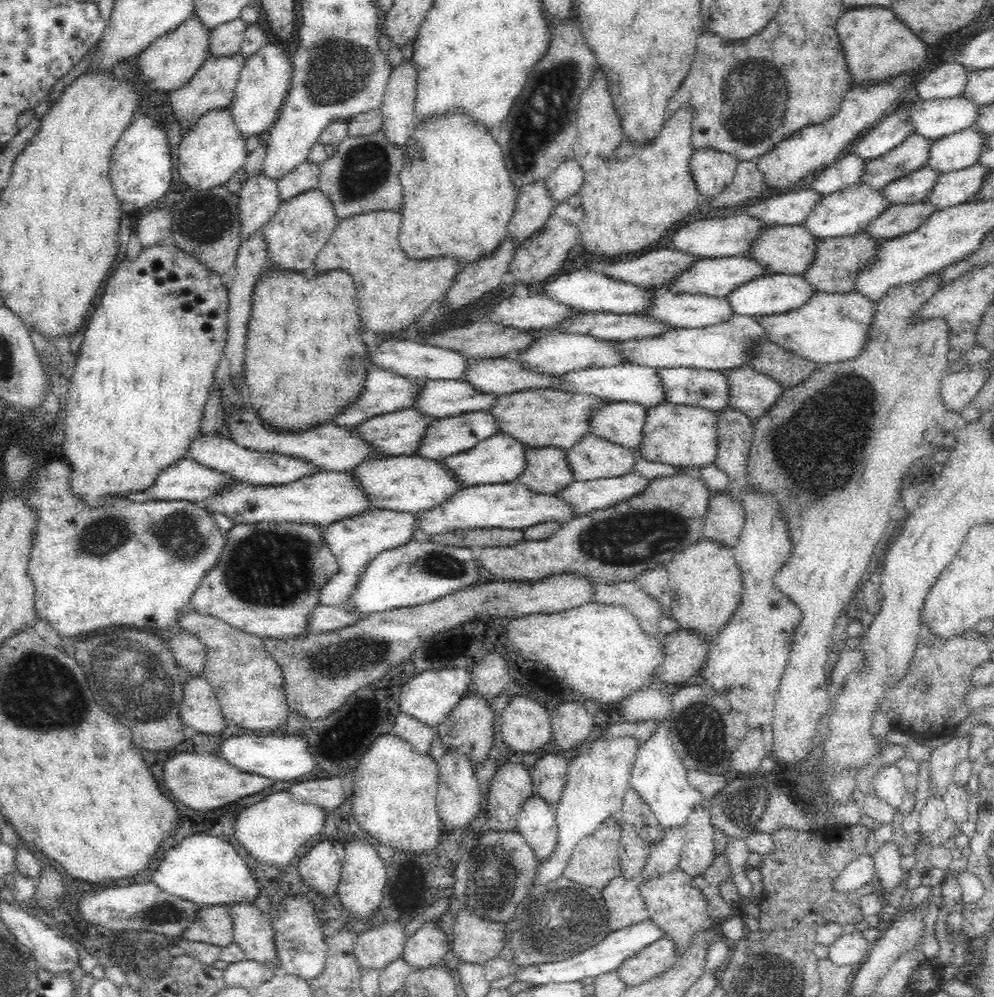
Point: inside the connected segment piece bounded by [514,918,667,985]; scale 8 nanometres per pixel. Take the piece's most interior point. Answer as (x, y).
(608, 955)

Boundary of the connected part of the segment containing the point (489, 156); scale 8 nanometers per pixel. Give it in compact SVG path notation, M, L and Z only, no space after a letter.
M448 113L446 117L438 121L432 121L431 124L419 124L416 126L414 134L409 138L407 145L403 148L404 167L400 171L399 179L403 190L403 204L401 205L400 228L398 242L400 249L404 251L404 256L409 261L428 262L438 257L450 257L457 263L457 271L460 272L468 264L476 264L481 258L490 256L508 237L508 225L515 211L516 190L512 186L512 179L508 176L508 169L504 164L504 157L500 150L500 145L496 140L486 134L480 125L472 125L464 113Z

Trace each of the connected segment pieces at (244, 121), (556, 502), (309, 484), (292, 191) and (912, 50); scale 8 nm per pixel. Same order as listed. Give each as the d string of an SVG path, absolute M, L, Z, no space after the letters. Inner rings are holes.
M273 42L266 43L258 52L245 58L236 80L234 94L226 108L232 119L232 128L236 129L236 133L240 133L242 139L258 136L274 126L282 102L289 91L292 72L292 62L287 57L284 46Z
M520 481L502 484L472 485L459 490L439 508L419 512L419 529L415 532L418 540L428 540L430 534L438 534L456 528L489 528L523 530L540 523L556 523L560 526L576 518L579 511L566 498L558 495L540 494Z
M320 471L295 480L287 485L236 485L220 497L199 502L202 508L208 506L225 514L236 525L252 522L272 522L289 520L290 522L318 522L329 525L347 518L360 517L376 509L370 494L364 490L363 483L355 474L349 472Z
M309 160L299 164L294 170L276 181L276 185L278 185L278 201L285 203L295 199L299 194L316 189L319 184L319 174L319 164Z
M891 8L845 9L837 24L836 32L851 86L868 89L874 85L887 85L900 75L917 72L918 66L927 58L924 42L896 18Z

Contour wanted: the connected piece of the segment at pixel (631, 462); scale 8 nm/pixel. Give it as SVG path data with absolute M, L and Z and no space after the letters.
M587 434L565 451L576 481L623 477L635 470L635 452L606 438Z

